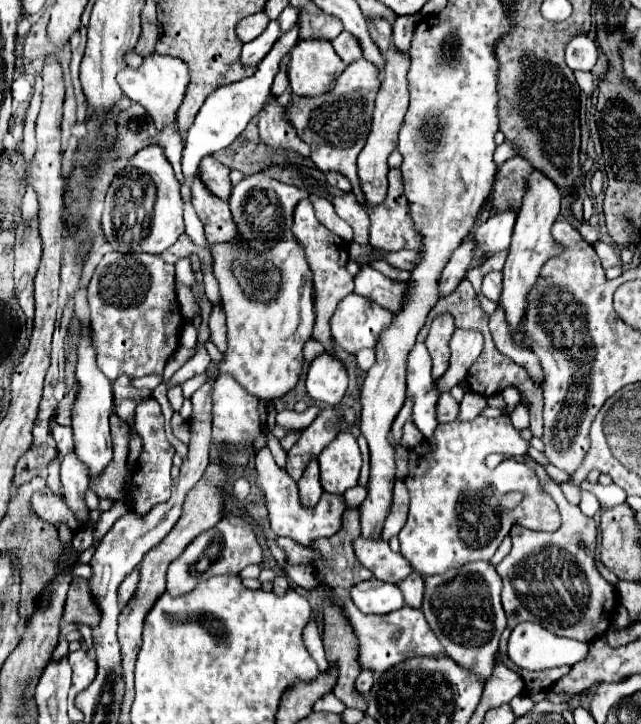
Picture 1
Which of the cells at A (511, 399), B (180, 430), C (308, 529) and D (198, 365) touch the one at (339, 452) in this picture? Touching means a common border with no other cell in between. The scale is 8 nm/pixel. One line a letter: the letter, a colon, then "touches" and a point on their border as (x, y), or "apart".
A: apart
B: apart
C: touches (332, 493)
D: apart

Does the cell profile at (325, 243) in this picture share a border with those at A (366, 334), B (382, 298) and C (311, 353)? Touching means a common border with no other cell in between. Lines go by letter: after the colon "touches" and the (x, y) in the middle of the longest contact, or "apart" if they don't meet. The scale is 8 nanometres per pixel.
A: touches (333, 313)
B: touches (352, 284)
C: touches (319, 343)

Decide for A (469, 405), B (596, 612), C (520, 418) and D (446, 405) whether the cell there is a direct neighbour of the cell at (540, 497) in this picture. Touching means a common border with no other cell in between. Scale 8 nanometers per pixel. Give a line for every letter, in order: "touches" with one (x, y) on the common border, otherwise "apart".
A: touches (469, 419)
B: touches (551, 498)
C: touches (513, 423)
D: touches (449, 421)

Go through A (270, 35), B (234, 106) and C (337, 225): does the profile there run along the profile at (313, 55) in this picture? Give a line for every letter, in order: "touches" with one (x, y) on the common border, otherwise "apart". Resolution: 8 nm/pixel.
A: apart
B: touches (291, 48)
C: apart

